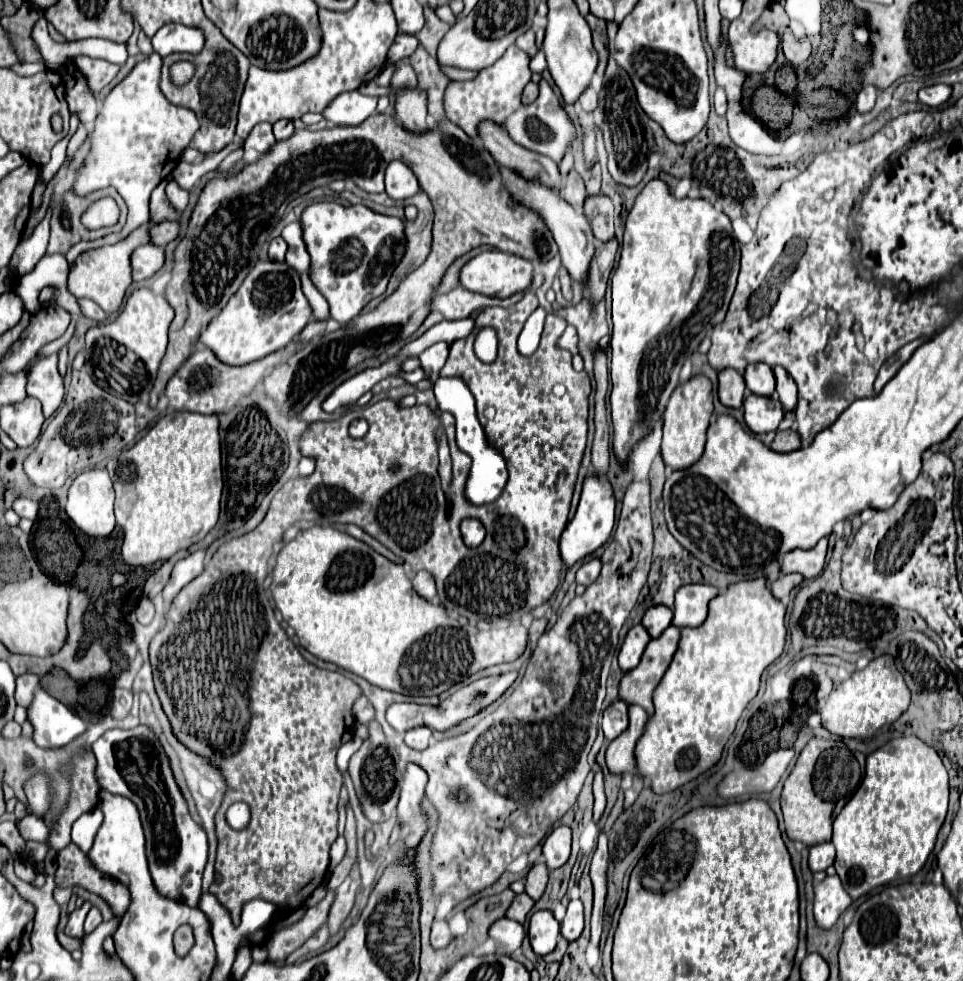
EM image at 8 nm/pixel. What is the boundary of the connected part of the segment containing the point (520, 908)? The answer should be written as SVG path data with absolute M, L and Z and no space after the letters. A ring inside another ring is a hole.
M519 894L515 900L513 900L513 904L511 904L511 908L507 910L507 918L513 918L513 920L517 920L517 922L525 922L525 918L527 918L527 914L531 912L531 908L533 908L533 900L527 896L527 894Z

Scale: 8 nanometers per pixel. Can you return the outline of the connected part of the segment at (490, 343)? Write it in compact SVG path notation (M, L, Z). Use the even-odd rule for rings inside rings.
M485 326L485 328L481 328L477 332L475 342L477 342L477 356L479 356L479 360L493 362L495 356L497 356L497 332L493 328Z

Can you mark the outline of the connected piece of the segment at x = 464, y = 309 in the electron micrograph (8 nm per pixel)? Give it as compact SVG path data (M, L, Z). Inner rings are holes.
M459 286L449 294L435 294L435 298L431 300L431 308L441 310L447 320L459 320L459 318L469 318L473 312L485 306L511 306L521 296L523 294L515 294L507 300L499 300L493 296L483 296L479 292L467 292L463 286Z

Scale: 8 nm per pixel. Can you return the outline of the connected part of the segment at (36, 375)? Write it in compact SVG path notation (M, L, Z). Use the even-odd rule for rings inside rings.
M57 354L39 356L27 368L27 394L43 404L43 414L49 418L63 402L63 378L57 372Z

